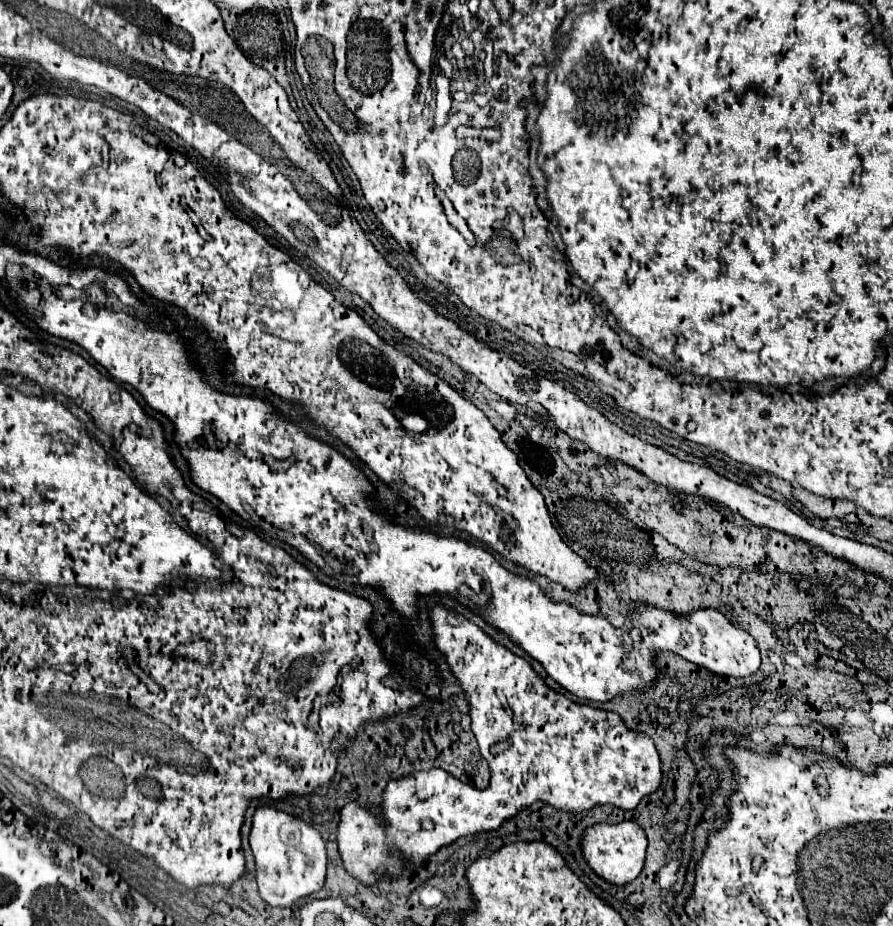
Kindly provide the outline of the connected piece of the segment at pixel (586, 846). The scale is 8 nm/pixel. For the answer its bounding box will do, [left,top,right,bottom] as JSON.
[583,821,647,885]

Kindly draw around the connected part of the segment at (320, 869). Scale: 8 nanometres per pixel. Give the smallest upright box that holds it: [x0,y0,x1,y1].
[249,805,327,907]

